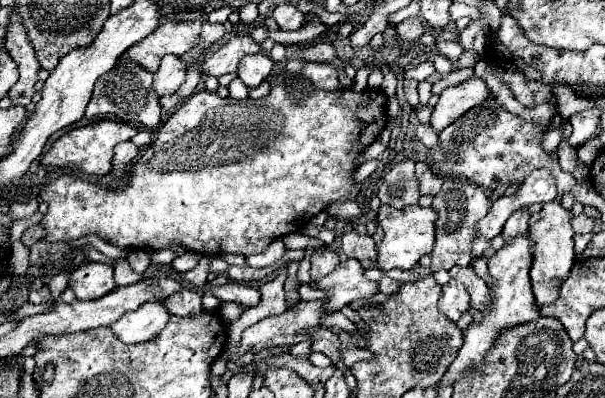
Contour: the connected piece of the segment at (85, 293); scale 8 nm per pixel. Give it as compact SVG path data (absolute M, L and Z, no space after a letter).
M85 263L69 275L69 289L75 291L77 299L99 299L101 295L117 289L117 283L113 279L113 267L107 263Z

